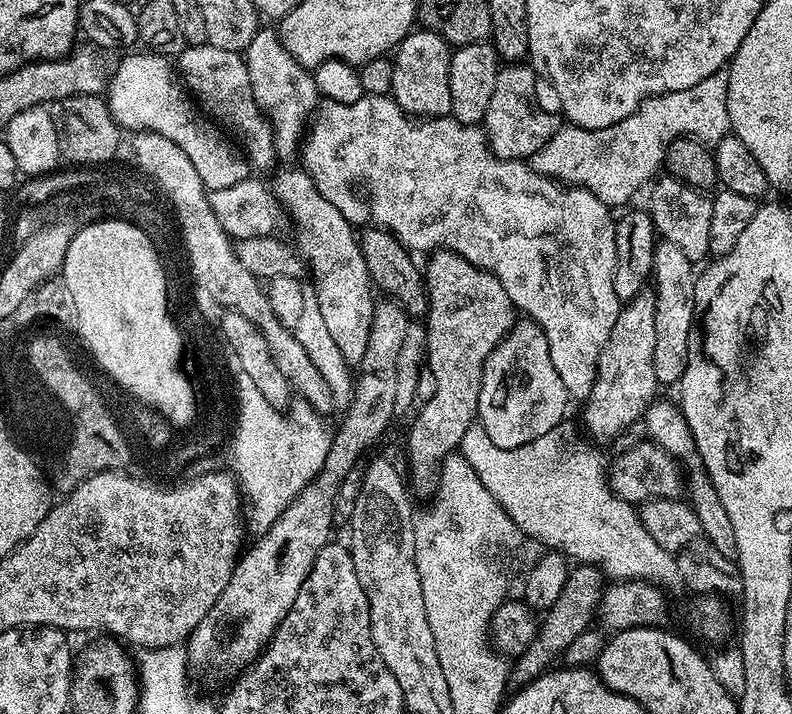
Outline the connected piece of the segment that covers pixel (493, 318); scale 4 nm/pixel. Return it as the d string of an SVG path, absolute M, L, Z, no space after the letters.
M437 250L427 257L428 269L422 272L423 287L428 290L428 315L426 317L426 372L432 375L436 385L432 397L420 408L420 413L408 428L408 464L412 467L410 488L413 493L429 497L436 491L437 473L449 455L460 447L462 434L473 427L477 419L478 398L482 390L484 363L490 354L502 343L508 331L518 319L518 309L510 302L510 294L498 282L493 272L482 270L456 252Z

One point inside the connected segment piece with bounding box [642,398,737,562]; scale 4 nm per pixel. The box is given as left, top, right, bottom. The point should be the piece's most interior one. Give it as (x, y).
(666, 425)

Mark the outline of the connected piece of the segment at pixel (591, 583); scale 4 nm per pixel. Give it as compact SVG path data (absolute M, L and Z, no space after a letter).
M577 563L566 578L566 586L562 586L562 594L558 594L558 602L543 613L536 629L536 637L521 656L515 657L510 668L510 680L513 685L523 686L531 680L537 680L553 667L552 660L559 661L564 655L566 646L578 638L593 623L594 615L600 606L600 598L604 594L606 577L594 564Z

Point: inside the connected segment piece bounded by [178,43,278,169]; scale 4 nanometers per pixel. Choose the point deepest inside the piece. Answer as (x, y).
(219, 78)

